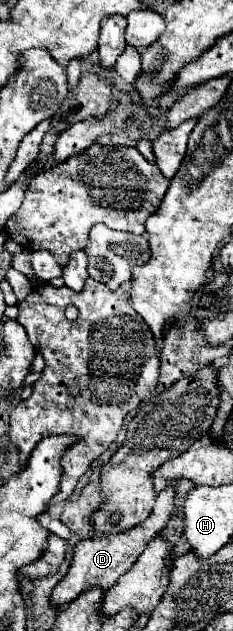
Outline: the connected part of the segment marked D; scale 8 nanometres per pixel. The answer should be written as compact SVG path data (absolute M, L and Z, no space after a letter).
M168 482L166 490L162 490L156 496L156 504L154 510L150 512L150 516L138 524L136 528L128 530L128 532L120 532L120 534L112 534L112 536L102 536L102 538L86 538L80 540L74 546L74 554L72 554L72 562L70 568L66 572L66 576L56 584L56 588L52 590L50 596L50 606L52 608L62 608L66 604L70 604L76 596L80 596L86 590L92 588L110 588L112 584L116 584L116 580L128 570L132 568L132 564L138 560L138 556L144 552L144 548L152 542L152 538L166 528L170 516L174 510L174 482Z

